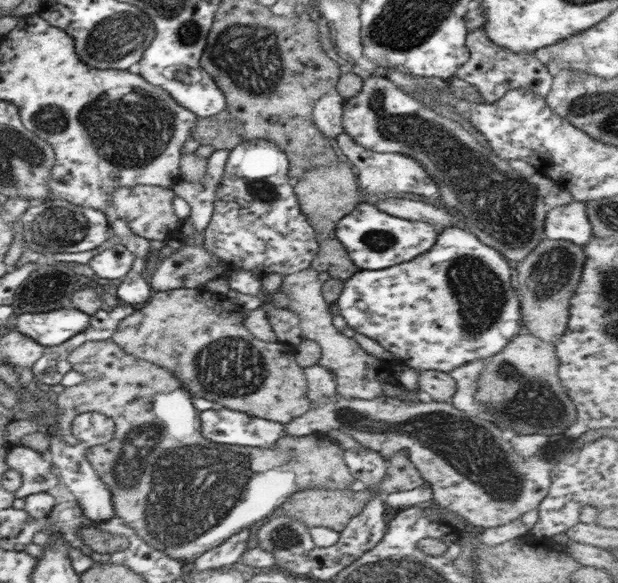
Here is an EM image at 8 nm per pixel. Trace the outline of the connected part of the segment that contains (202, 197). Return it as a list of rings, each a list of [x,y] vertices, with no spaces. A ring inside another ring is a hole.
[[[214,150],[206,159],[206,170],[198,182],[187,182],[179,179],[175,182],[174,195],[184,199],[189,207],[188,220],[191,221],[196,233],[201,233],[208,224],[213,211],[214,193],[223,173],[228,150]]]

